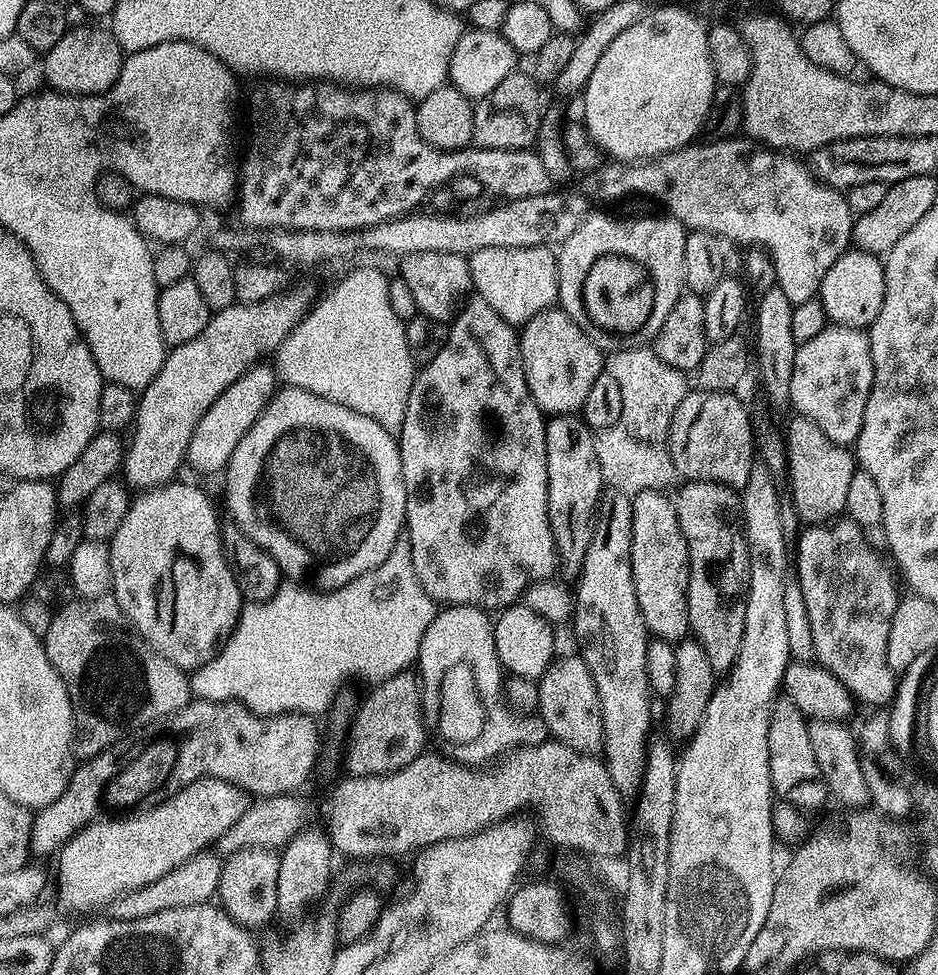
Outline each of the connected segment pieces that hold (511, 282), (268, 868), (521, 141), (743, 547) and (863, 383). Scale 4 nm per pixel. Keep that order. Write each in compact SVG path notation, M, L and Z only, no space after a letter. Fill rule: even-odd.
M494 246L490 250L478 250L478 254L468 257L472 288L507 324L522 326L534 314L553 307L557 303L558 256L551 247L547 248L507 248Z
M270 848L238 850L224 860L218 900L224 911L243 928L257 930L274 920L278 902L279 865L279 855Z
M523 70L506 74L506 78L502 78L502 82L494 86L494 90L490 90L490 94L475 101L472 109L474 114L472 144L475 147L490 150L522 150L531 149L539 140L542 119L541 85L529 73L528 76Z
M694 480L683 485L680 493L675 493L674 503L678 522L682 526L682 534L686 538L686 546L690 554L690 582L688 583L688 627L691 635L700 643L710 660L710 666L717 674L727 674L738 658L738 650L742 646L742 634L746 630L746 598L748 597L748 544L744 540L744 521L740 514L740 498L733 489L725 484L715 484L709 480Z
M829 323L822 334L796 346L794 378L790 381L790 405L795 415L810 418L835 444L855 445L862 430L866 398L874 386L874 362L863 328ZM796 408L796 409L795 409Z

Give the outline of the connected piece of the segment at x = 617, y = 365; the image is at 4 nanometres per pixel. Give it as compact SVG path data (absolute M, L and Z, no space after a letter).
M629 346L620 348L617 352L608 352L605 362L604 371L618 382L618 387L622 393L622 418L620 424L630 435L633 441L643 442L645 445L652 446L657 442L667 441L670 422L674 422L674 410L678 410L678 402L690 391L690 384L687 384L685 373L674 370L674 366L662 362L658 354L654 354L651 346Z

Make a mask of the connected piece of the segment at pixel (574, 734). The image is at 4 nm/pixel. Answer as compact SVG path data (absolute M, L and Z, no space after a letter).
M561 655L553 659L551 666L540 675L536 684L538 715L548 727L551 739L562 742L579 752L596 754L604 747L602 730L602 706L598 702L598 690L583 656Z

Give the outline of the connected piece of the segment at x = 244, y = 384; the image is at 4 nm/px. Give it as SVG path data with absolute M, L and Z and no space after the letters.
M261 362L254 365L238 382L234 382L225 392L220 395L218 402L202 414L202 422L194 430L194 438L190 438L188 455L186 457L187 467L196 472L223 473L227 469L234 450L238 450L238 442L258 422L258 414L262 414L264 407L268 405L272 395L278 391L278 377L275 367L271 363Z

